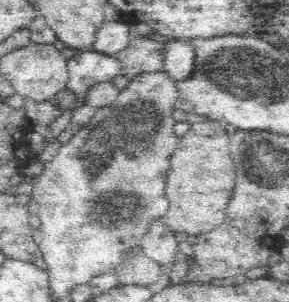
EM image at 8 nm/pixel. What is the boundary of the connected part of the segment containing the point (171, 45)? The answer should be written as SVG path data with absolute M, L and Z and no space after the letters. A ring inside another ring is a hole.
M169 40L162 43L161 69L174 79L186 79L192 71L194 50L187 41Z

